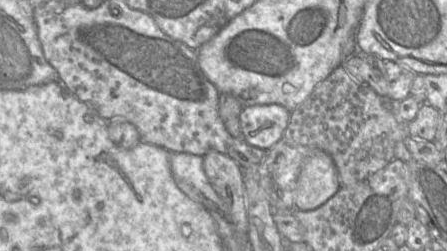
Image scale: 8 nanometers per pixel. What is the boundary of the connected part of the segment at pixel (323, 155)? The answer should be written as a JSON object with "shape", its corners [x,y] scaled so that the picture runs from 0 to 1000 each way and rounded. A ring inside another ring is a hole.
{"shape":[[[707,602],[673,661],[658,833],[702,837],[738,793],[758,749],[756,689],[745,633],[725,602]]]}

